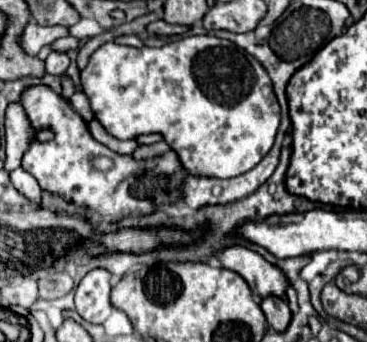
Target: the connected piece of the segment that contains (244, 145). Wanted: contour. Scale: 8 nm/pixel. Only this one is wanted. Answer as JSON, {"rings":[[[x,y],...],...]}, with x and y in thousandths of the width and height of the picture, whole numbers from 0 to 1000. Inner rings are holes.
{"rings":[[[515,102],[444,137],[384,143],[297,120],[248,161],[237,196],[221,208],[221,243],[259,342],[308,401],[373,406],[379,395],[439,389],[520,512],[619,523],[689,494],[744,430],[766,348],[738,231],[711,184],[619,114],[569,102]]]}

